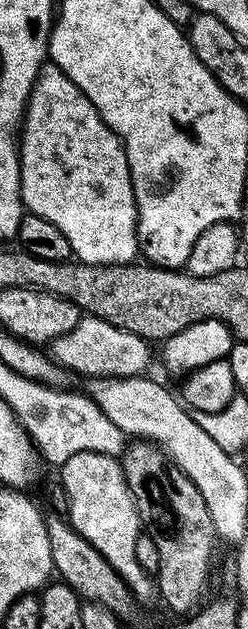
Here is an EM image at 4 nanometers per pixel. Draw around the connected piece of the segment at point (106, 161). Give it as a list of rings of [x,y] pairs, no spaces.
[[[51,61],[42,66],[30,92],[19,134],[19,157],[23,206],[48,219],[48,223],[56,223],[64,239],[68,239],[71,254],[81,264],[128,265],[139,256],[138,204],[134,198],[126,150],[103,122],[91,100]]]

